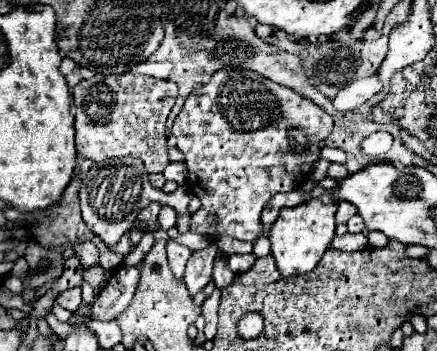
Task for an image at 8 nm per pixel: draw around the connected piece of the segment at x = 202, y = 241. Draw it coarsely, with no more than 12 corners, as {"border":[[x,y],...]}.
{"border":[[168,229],[168,239],[180,241],[192,251],[208,247],[212,239],[198,233]]}

